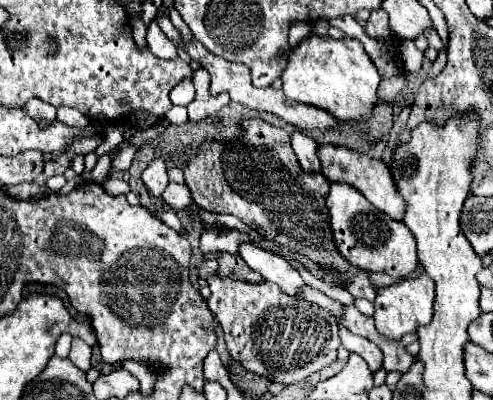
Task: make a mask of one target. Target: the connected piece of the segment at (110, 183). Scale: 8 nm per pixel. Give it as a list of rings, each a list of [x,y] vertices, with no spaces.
[[[117,176],[109,177],[103,184],[104,190],[112,196],[118,196],[121,194],[126,194],[130,191],[130,186],[128,182],[120,179]]]

